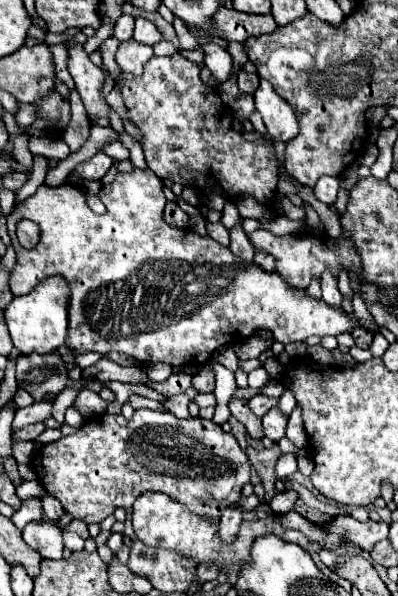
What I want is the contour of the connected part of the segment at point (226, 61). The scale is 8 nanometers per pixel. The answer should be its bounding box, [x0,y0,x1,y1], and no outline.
[202,42,232,84]

